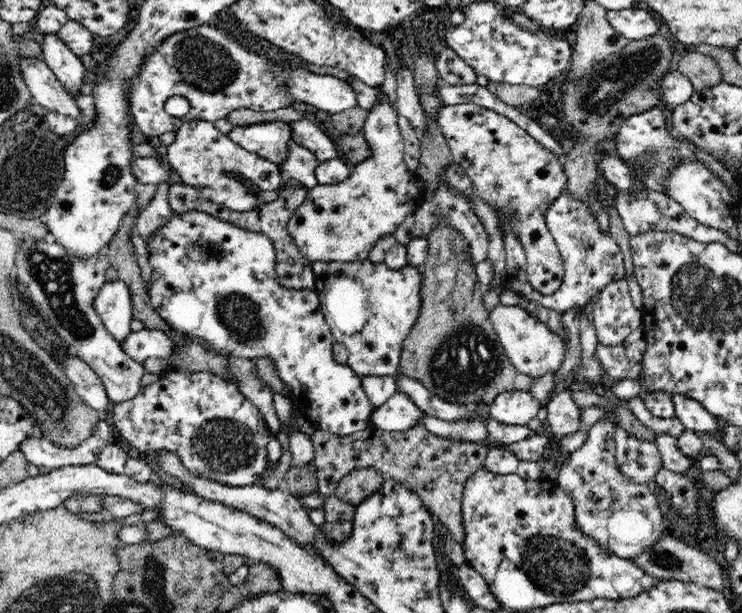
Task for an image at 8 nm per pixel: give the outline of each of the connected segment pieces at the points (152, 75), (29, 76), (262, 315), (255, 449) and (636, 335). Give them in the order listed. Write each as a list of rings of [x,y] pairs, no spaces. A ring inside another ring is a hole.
[[[208,23],[167,37],[144,58],[144,64],[138,69],[140,72],[132,84],[128,84],[128,103],[132,122],[148,136],[176,132],[190,121],[214,123],[227,119],[228,114],[238,108],[268,112],[288,107],[295,101],[312,104],[333,115],[358,106],[356,93],[348,80],[272,64]],[[171,96],[182,96],[190,102],[190,112],[186,116],[176,118],[164,110],[164,103]]]
[[[40,57],[20,59],[22,78],[31,92],[32,102],[42,105],[47,112],[56,111],[79,122],[81,109],[64,85],[56,78],[46,61]]]
[[[191,210],[187,213],[174,212],[173,217],[169,218],[169,221],[163,226],[162,230],[152,236],[151,242],[147,244],[147,250],[149,254],[148,262],[152,266],[152,275],[150,276],[150,280],[145,283],[145,287],[150,295],[152,306],[171,326],[173,331],[187,334],[187,336],[195,336],[195,338],[203,338],[209,344],[209,347],[217,350],[220,355],[235,356],[236,358],[245,358],[246,360],[269,358],[274,363],[274,369],[280,375],[280,379],[284,381],[284,385],[288,386],[288,397],[293,400],[297,412],[306,421],[315,423],[319,430],[340,436],[349,436],[350,434],[365,430],[370,426],[369,419],[375,408],[370,403],[364,387],[362,387],[362,378],[347,365],[340,365],[339,362],[336,362],[333,353],[335,340],[330,327],[324,320],[318,295],[315,291],[308,290],[308,288],[300,288],[300,290],[289,289],[278,282],[275,271],[275,255],[277,252],[272,241],[265,234],[244,230],[232,223],[224,222],[211,214],[196,210]]]
[[[166,370],[163,377],[144,386],[137,396],[127,402],[112,405],[108,418],[130,445],[149,458],[159,451],[176,453],[183,467],[206,480],[228,486],[254,485],[267,469],[269,456],[267,445],[272,434],[268,431],[263,415],[246,398],[237,384],[228,383],[208,372]]]
[[[636,328],[632,334],[624,338],[622,344],[608,346],[598,344],[596,356],[601,362],[603,370],[615,380],[632,379],[637,380],[643,374],[642,358],[646,350],[646,339],[644,329]]]

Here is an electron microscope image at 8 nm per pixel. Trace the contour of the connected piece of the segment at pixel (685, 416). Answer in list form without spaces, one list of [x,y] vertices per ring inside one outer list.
[[[671,394],[674,403],[675,417],[677,417],[686,429],[700,435],[708,432],[715,437],[718,436],[723,425],[721,421],[710,415],[700,402],[687,398],[684,394]]]

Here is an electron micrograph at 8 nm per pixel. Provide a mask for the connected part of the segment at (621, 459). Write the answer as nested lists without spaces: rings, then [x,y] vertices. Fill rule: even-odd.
[[[608,412],[605,418],[616,426],[615,455],[616,463],[622,475],[636,484],[652,480],[663,468],[660,452],[655,442],[640,441],[628,434],[618,425],[618,416]]]

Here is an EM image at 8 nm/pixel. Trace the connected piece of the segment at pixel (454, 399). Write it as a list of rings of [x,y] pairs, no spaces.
[[[442,218],[442,224],[436,224],[432,228],[427,241],[428,256],[426,262],[418,268],[422,273],[420,314],[403,342],[399,375],[420,382],[442,401],[460,405],[490,405],[502,392],[529,392],[533,386],[533,379],[521,374],[512,365],[489,319],[490,313],[483,301],[484,290],[477,283],[475,265],[467,253],[467,242],[464,242],[456,229],[447,224],[447,218]]]

